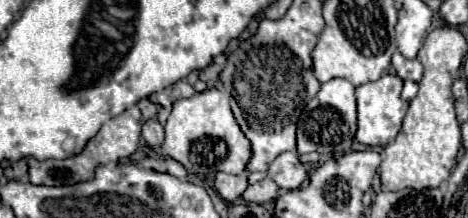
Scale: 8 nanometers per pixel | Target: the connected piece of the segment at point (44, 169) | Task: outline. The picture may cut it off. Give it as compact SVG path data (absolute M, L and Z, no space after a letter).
M131 106L127 108L123 114L111 118L109 122L103 124L103 128L87 142L85 150L73 158L65 158L65 160L35 160L29 158L29 180L31 184L41 184L41 186L65 186L65 184L79 184L85 180L93 180L95 176L95 168L107 162L117 162L119 158L131 156L137 146L139 146L139 138L141 138L141 122L143 122L143 112L139 110L139 106Z

